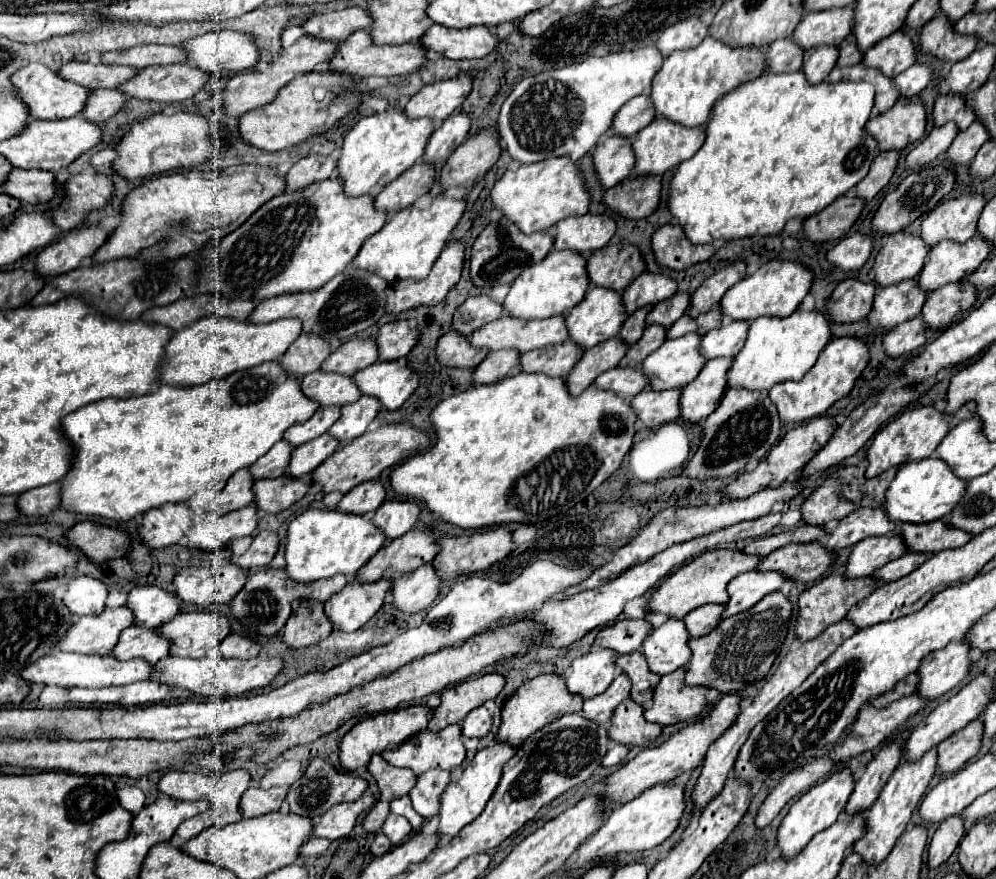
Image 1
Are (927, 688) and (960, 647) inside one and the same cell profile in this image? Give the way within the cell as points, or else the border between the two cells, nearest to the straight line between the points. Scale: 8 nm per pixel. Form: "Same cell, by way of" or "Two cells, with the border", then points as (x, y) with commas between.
Same cell, by way of (933, 682), (939, 663)

